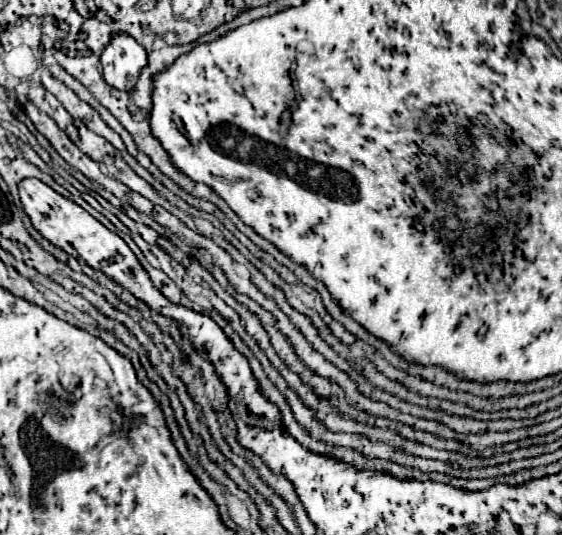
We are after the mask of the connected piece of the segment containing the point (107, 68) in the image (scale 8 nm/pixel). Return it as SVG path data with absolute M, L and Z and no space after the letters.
M113 36L111 44L107 44L107 48L101 54L101 64L103 64L103 78L109 86L123 92L131 92L135 90L141 70L147 66L147 52L131 36Z

